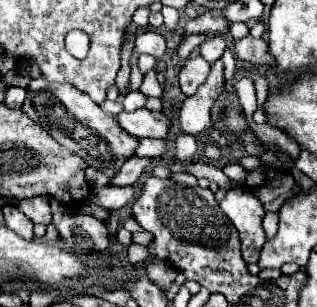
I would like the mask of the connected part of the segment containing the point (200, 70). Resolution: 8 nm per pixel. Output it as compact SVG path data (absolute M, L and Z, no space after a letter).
M193 52L191 58L187 60L187 64L183 66L181 74L179 74L181 92L185 96L193 96L197 92L197 88L207 80L209 72L210 63L205 62L205 58L201 58L201 54Z

